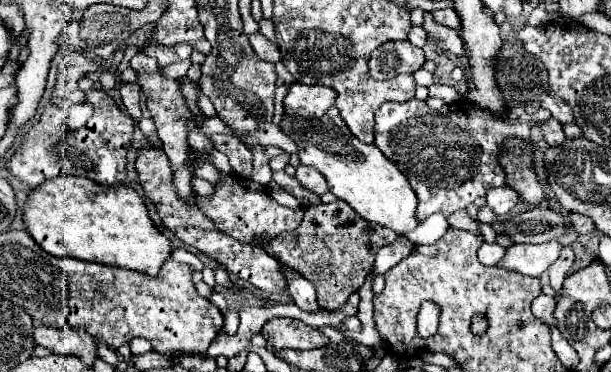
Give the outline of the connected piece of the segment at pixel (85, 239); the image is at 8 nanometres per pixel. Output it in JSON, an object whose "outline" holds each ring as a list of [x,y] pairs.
{"outline":[[[59,175],[33,189],[23,207],[23,223],[33,241],[55,257],[73,257],[147,275],[157,275],[173,251],[171,241],[149,219],[135,189],[127,185],[103,187],[87,177]]]}

